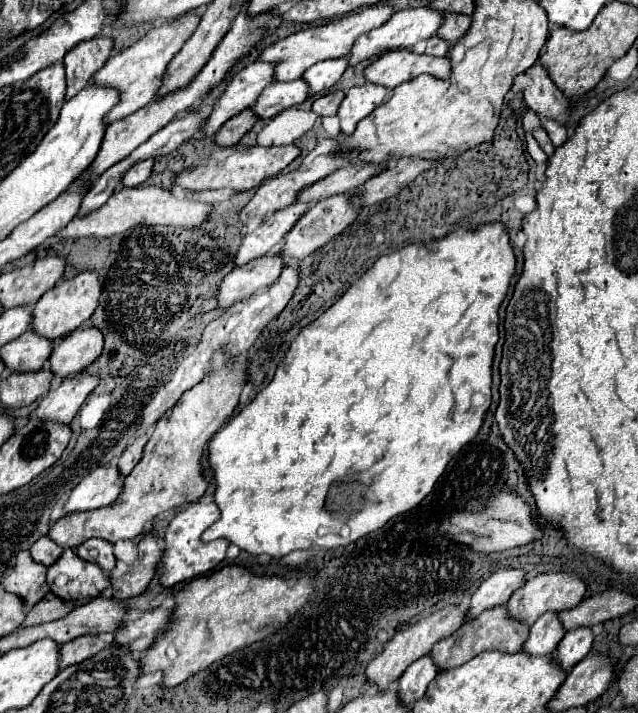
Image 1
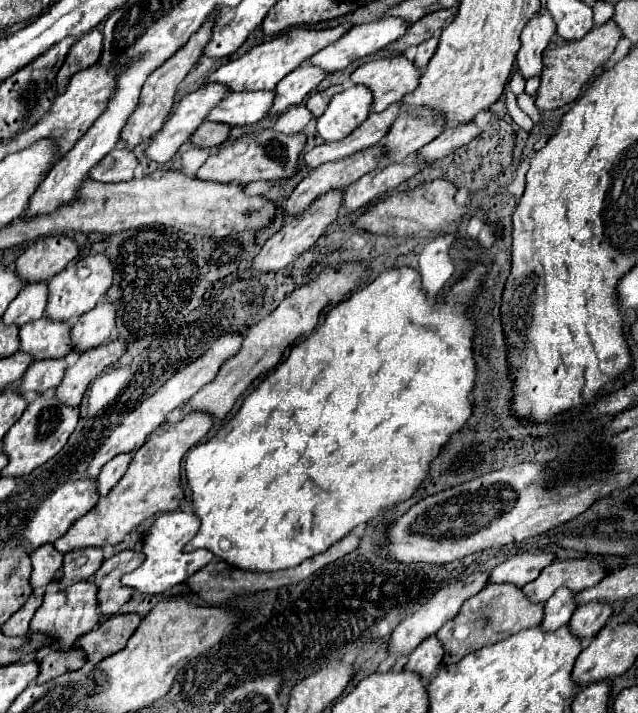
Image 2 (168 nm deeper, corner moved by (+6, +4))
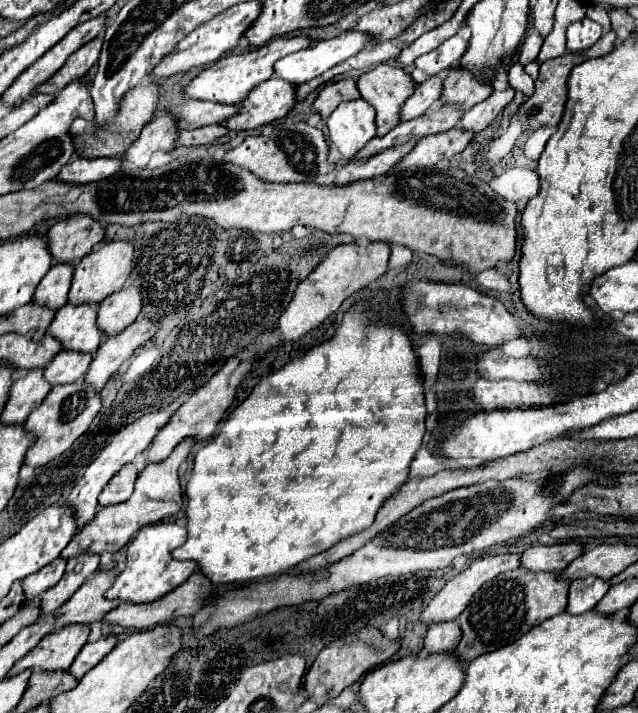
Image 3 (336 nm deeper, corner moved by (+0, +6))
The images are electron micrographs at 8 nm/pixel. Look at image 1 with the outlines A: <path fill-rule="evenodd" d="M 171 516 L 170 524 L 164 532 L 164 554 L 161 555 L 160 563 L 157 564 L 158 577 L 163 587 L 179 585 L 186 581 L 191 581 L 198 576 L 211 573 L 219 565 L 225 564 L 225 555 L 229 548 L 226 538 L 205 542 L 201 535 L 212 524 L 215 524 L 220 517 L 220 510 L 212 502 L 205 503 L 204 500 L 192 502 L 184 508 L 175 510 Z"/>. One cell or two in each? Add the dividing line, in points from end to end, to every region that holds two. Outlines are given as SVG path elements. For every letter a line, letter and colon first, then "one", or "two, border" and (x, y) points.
A: one

